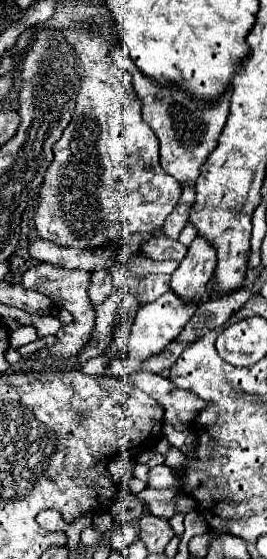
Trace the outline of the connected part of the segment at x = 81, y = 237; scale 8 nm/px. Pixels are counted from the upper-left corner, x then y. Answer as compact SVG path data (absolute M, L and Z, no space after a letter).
M105 22L103 28L87 30L63 30L65 38L71 42L77 54L77 72L83 78L81 92L77 96L77 108L71 124L65 128L59 142L55 142L55 160L45 172L39 204L35 208L33 220L37 234L59 246L71 248L103 248L117 244L119 236L131 232L151 232L165 224L165 218L175 208L181 188L175 184L173 176L167 176L159 164L159 142L155 132L141 118L141 104L133 90L133 76L115 66L109 54L109 40L119 40L117 24Z

